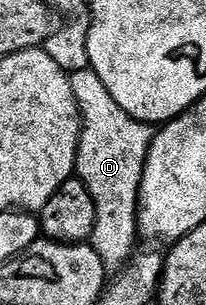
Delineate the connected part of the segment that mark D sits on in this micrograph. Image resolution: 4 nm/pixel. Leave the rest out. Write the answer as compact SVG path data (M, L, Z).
M87 69L72 73L70 78L74 89L74 101L78 101L80 106L80 140L74 175L82 181L82 185L86 185L86 189L90 189L90 197L94 197L96 220L94 221L94 233L90 240L92 248L98 253L98 257L102 257L104 268L116 273L127 267L128 260L132 258L138 247L136 244L136 239L138 240L136 225L138 197L144 177L144 166L152 145L154 127L151 123L143 123L130 117L130 113L126 113L126 109L122 109L122 105L118 105L118 101L110 97L110 89L102 85L102 77L98 77L98 73Z

